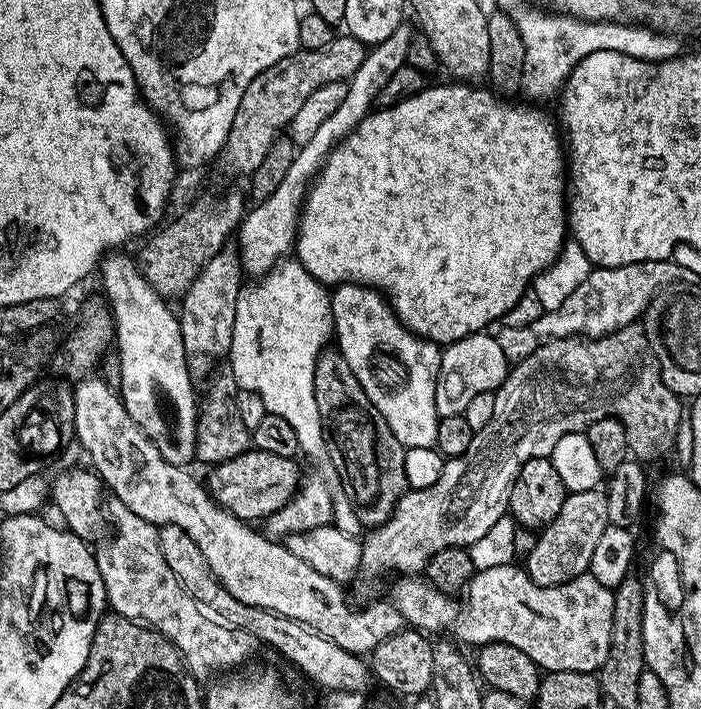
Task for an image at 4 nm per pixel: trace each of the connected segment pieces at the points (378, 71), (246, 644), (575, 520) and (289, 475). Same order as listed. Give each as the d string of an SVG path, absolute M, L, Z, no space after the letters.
M401 22L394 34L386 38L386 42L373 45L364 55L362 65L355 71L348 84L346 98L343 105L338 106L327 120L318 126L314 138L310 142L299 145L296 149L296 157L287 171L286 178L279 185L278 190L247 209L244 219L238 229L240 244L238 251L243 264L243 271L252 278L265 275L273 266L285 259L296 247L296 230L300 227L300 210L304 207L304 197L308 195L308 189L316 175L320 171L321 164L327 160L332 149L340 141L348 137L353 130L368 116L373 106L380 97L381 90L394 71L407 63L410 42L414 39L414 32L408 22Z
M112 498L109 501L106 512L116 537L94 552L106 588L108 608L115 615L147 624L154 631L161 632L180 651L184 665L197 678L227 674L251 661L258 642L246 634L246 630L230 628L213 618L180 585L174 570L170 570L166 558L162 558L157 525L138 518L138 514L121 500Z
M603 489L571 492L565 495L562 509L537 535L529 547L529 554L524 568L536 585L553 588L572 581L588 572L595 547L610 526L607 513L607 493Z
M249 450L240 457L219 463L211 469L206 479L209 496L227 512L245 522L263 522L270 514L282 510L302 483L300 468L293 458L278 458L278 454L266 454Z

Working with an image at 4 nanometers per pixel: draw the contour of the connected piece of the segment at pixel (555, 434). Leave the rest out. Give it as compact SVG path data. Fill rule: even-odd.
M636 322L602 337L588 339L585 336L572 336L558 338L557 340L549 340L541 345L540 348L534 350L529 357L517 363L515 367L509 371L508 377L497 387L495 394L494 418L490 418L490 422L486 422L486 426L482 426L482 430L473 432L470 450L466 450L466 454L462 454L461 456L453 456L445 459L442 474L438 478L438 482L434 482L434 486L414 488L405 492L394 506L394 510L388 513L388 519L385 520L383 524L375 525L375 527L369 531L372 533L370 533L368 537L363 537L360 545L360 572L363 573L363 575L384 576L387 572L400 572L396 574L404 578L412 578L417 574L423 573L425 569L427 569L430 558L434 558L434 554L444 552L447 548L464 550L474 542L478 542L482 538L482 534L486 534L486 530L490 530L490 526L494 526L494 522L498 522L498 518L502 518L508 512L508 495L512 489L512 483L518 478L520 467L526 462L530 462L530 458L542 458L543 456L551 457L554 446L558 446L558 438L562 438L562 434L584 432L592 423L598 422L599 419L616 417L624 424L629 453L640 462L649 462L648 460L652 460L655 456L666 451L672 443L671 448L677 443L676 431L680 428L681 397L676 396L670 390L670 386L666 386L662 382L660 366L656 363L655 356L652 355L652 347L648 344L648 335L645 329Z

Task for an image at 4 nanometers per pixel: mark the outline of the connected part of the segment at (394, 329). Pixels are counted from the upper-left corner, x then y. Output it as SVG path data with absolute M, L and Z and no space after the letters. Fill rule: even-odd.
M341 284L331 293L331 297L335 343L338 351L346 358L348 371L354 374L354 378L362 386L366 398L370 398L378 414L386 418L386 426L394 430L394 438L398 438L403 448L435 448L441 416L436 413L434 406L434 390L436 375L440 369L441 345L415 336L406 328L396 316L383 291L361 284Z

